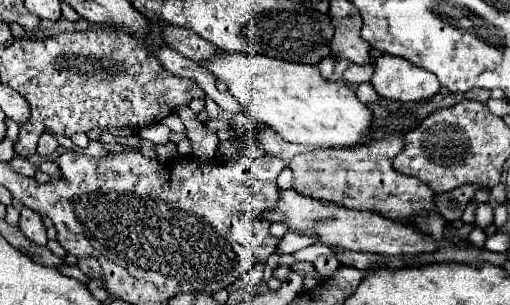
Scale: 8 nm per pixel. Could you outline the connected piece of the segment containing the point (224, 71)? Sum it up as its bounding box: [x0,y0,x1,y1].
[200,51,372,147]

